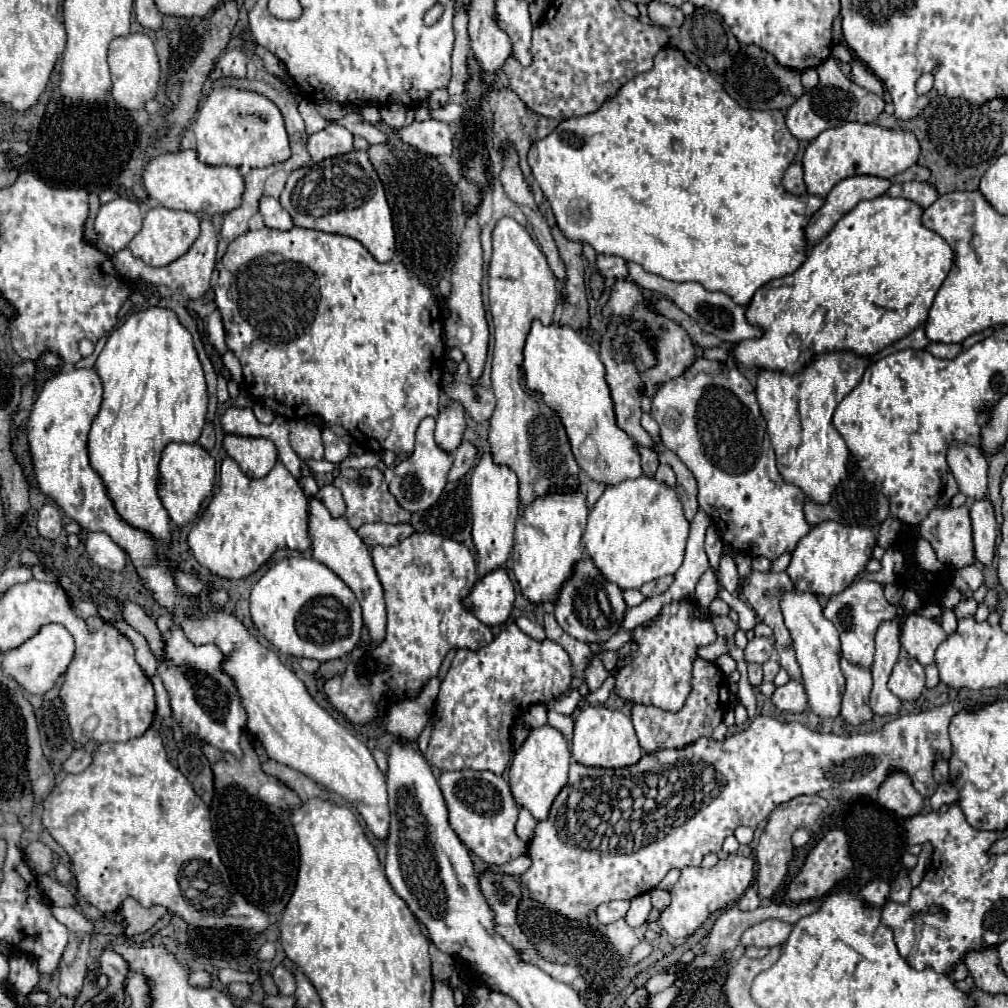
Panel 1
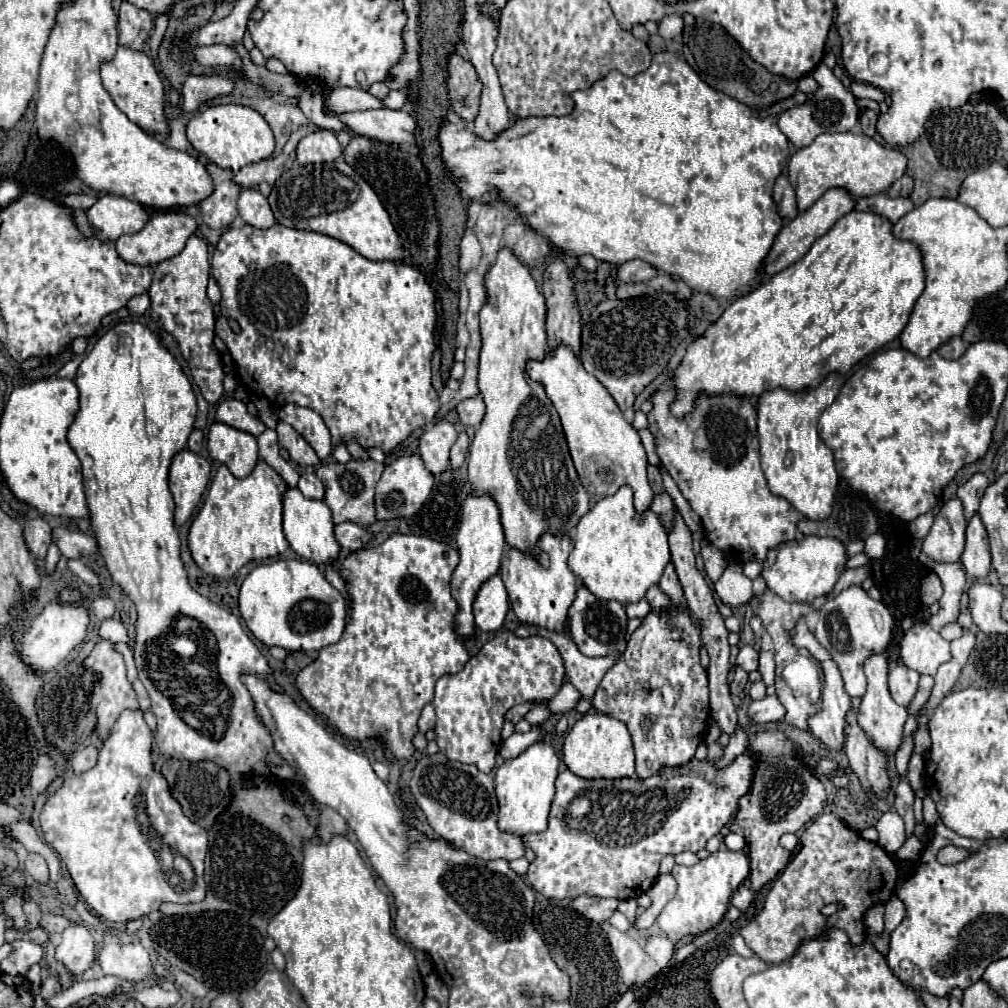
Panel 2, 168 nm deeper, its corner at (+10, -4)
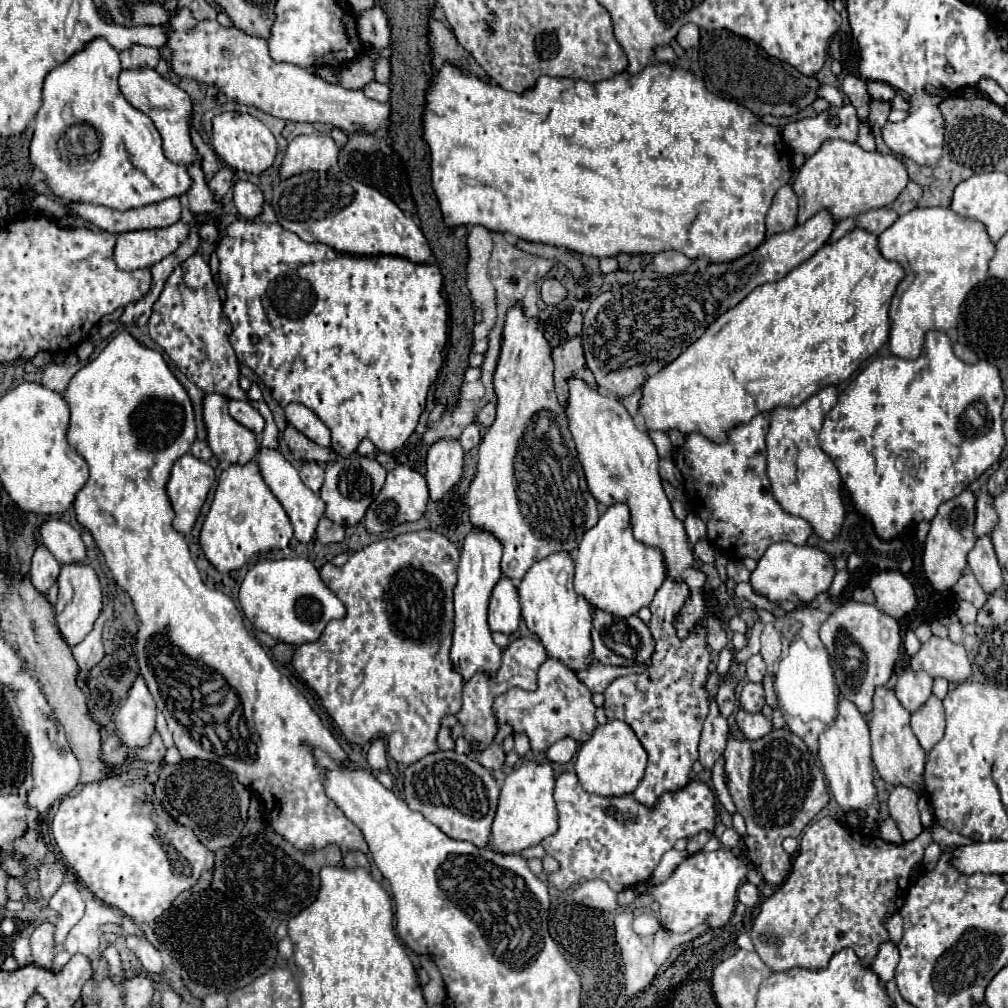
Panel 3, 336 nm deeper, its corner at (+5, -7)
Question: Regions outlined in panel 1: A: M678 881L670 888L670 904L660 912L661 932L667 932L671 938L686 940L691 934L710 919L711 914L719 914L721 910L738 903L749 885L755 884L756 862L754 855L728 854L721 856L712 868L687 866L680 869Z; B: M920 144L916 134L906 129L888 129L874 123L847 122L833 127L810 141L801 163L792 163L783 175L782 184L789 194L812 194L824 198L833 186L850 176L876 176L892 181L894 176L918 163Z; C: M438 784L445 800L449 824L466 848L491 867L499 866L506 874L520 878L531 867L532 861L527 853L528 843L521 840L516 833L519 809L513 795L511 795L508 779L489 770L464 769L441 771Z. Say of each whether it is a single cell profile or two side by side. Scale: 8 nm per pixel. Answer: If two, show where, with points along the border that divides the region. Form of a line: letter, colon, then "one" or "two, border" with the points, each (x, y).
A: one
B: two, border (801, 162), (803, 181), (808, 192)
C: two, border (526, 853), (510, 859), (499, 866)

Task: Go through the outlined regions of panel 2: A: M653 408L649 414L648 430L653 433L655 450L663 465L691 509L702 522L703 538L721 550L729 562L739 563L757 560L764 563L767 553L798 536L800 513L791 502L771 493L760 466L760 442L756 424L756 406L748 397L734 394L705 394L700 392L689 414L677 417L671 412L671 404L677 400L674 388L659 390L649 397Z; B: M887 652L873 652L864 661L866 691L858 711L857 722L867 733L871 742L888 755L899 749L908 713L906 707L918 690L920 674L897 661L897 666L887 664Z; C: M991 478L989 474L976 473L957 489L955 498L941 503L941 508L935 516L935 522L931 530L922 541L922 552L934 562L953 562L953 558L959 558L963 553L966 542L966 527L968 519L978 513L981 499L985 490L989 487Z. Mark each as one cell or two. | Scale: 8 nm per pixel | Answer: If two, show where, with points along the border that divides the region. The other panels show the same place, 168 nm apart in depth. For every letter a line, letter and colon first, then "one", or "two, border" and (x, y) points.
A: one
B: two, border (889, 665), (887, 671), (888, 692), (896, 703), (905, 707)
C: two, border (955, 497), (962, 504), (963, 514), (967, 519)

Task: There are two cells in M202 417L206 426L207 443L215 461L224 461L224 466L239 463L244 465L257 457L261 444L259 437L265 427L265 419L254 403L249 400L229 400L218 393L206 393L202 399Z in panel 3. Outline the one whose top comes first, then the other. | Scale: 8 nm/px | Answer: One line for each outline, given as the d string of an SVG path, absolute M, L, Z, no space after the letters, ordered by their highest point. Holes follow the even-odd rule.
M206 393L202 399L202 417L206 426L207 443L212 450L215 461L224 461L224 466L239 463L244 465L257 457L260 439L250 429L235 421L229 413L229 399L218 393Z
M229 400L229 413L235 421L250 429L257 437L261 436L265 427L265 419L254 403L249 400Z

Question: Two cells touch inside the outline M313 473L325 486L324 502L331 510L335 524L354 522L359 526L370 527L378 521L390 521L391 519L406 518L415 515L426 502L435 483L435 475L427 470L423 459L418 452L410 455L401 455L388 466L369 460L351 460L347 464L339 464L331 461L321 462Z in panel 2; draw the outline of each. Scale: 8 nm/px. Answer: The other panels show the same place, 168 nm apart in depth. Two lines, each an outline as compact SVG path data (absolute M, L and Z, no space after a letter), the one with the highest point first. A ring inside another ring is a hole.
M418 452L401 455L384 467L381 479L378 479L374 498L378 521L406 518L415 515L426 502L435 483L435 475L427 470Z
M351 460L347 464L339 464L331 461L321 462L313 473L325 486L324 502L331 510L335 524L354 522L359 526L370 527L377 523L375 509L375 488L378 479L381 479L385 465L369 460Z

